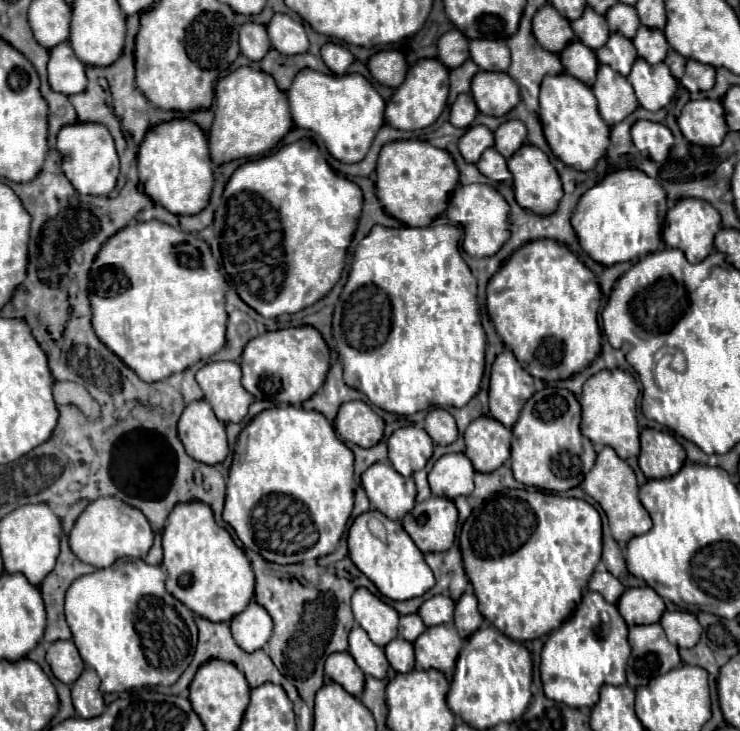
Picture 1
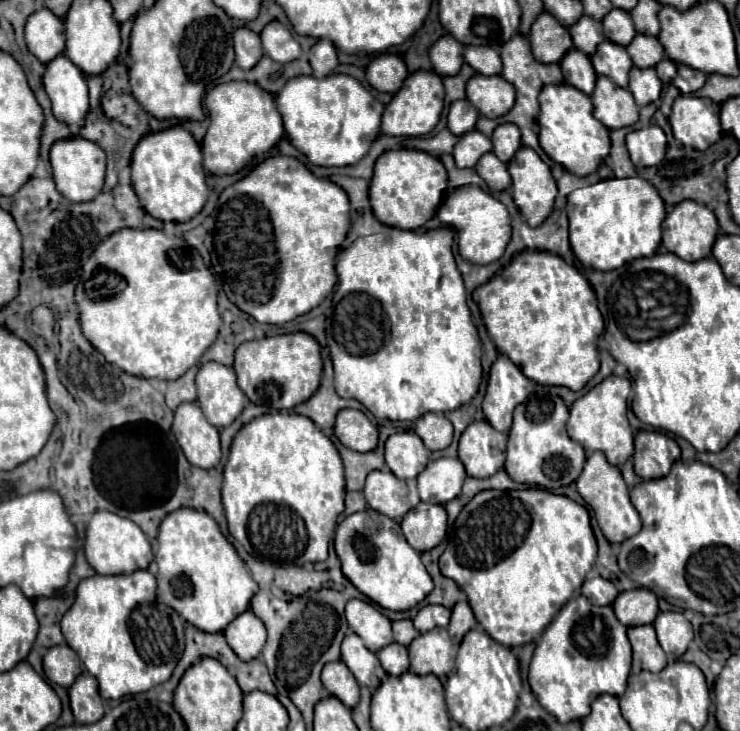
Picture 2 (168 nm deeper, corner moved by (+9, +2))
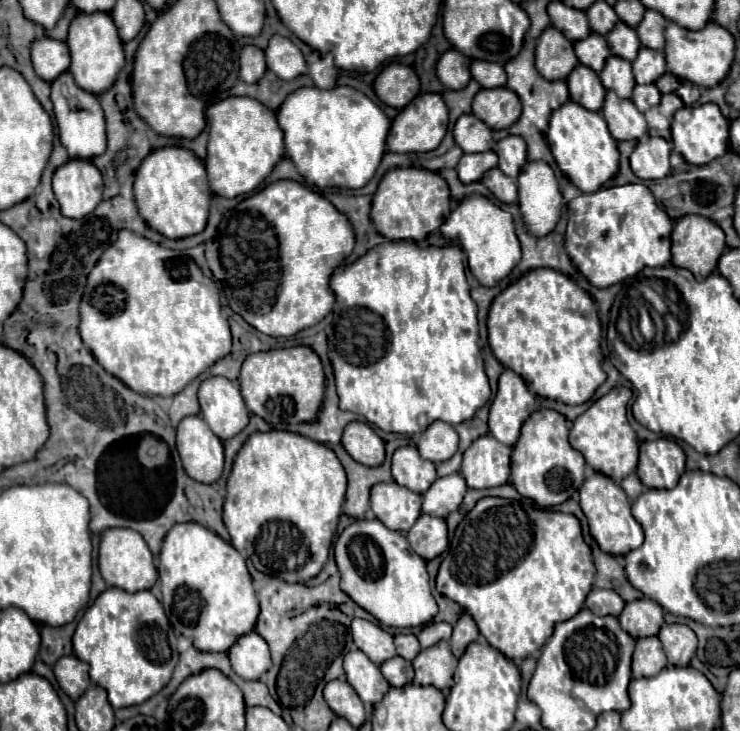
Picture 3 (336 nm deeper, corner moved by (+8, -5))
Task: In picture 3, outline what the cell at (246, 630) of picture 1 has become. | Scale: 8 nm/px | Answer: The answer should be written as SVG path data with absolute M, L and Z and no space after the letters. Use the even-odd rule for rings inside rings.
M254 631L242 635L228 649L228 657L232 661L232 669L246 681L260 679L270 667L270 649Z

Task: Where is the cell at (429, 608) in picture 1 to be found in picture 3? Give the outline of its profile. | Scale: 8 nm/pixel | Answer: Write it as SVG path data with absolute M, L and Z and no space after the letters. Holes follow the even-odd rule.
M428 623L418 633L418 641L420 641L422 649L426 649L426 647L438 643L440 639L450 639L450 635L452 635L452 625L450 623Z

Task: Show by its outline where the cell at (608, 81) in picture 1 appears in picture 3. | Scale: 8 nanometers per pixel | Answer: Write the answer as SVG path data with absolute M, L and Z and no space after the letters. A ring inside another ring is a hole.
M606 93L602 115L616 141L640 139L648 131L646 119L636 109L636 105L630 99L620 99L616 93Z

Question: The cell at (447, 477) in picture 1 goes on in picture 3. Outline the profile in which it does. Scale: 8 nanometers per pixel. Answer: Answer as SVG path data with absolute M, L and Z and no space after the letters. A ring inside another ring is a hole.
M460 473L438 477L422 495L422 511L434 517L446 517L460 507L466 491L468 485L466 481L462 481Z

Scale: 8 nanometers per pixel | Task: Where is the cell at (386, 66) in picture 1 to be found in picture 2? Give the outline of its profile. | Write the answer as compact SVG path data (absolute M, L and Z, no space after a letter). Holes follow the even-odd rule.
M380 53L367 66L367 80L379 92L395 94L403 86L403 80L407 76L409 76L407 66L403 58L397 54Z

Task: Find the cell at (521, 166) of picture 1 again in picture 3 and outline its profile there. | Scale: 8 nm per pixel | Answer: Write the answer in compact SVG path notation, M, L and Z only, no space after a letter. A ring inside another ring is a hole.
M528 161L518 175L518 205L528 231L534 237L548 235L562 209L562 193L554 171L544 161Z

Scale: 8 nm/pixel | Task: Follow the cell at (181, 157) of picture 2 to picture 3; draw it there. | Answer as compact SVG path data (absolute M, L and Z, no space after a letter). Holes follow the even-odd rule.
M160 147L148 153L146 161L140 163L134 181L134 197L140 201L140 217L158 233L180 239L200 233L208 221L210 187L204 163L184 147Z

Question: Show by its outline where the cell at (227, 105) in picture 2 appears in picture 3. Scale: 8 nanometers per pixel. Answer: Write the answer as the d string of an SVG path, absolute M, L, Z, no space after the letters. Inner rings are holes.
M228 97L224 101L210 105L206 117L210 125L206 161L208 161L208 183L212 191L222 197L238 197L254 191L270 175L274 165L284 155L284 137L282 129L276 123L276 113L252 97Z

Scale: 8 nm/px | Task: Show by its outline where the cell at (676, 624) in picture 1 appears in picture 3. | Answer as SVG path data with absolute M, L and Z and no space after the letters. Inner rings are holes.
M680 623L664 625L660 629L658 637L660 637L660 641L664 645L664 653L672 665L686 667L690 663L698 641L694 637L694 631L690 631L688 625L680 625Z

